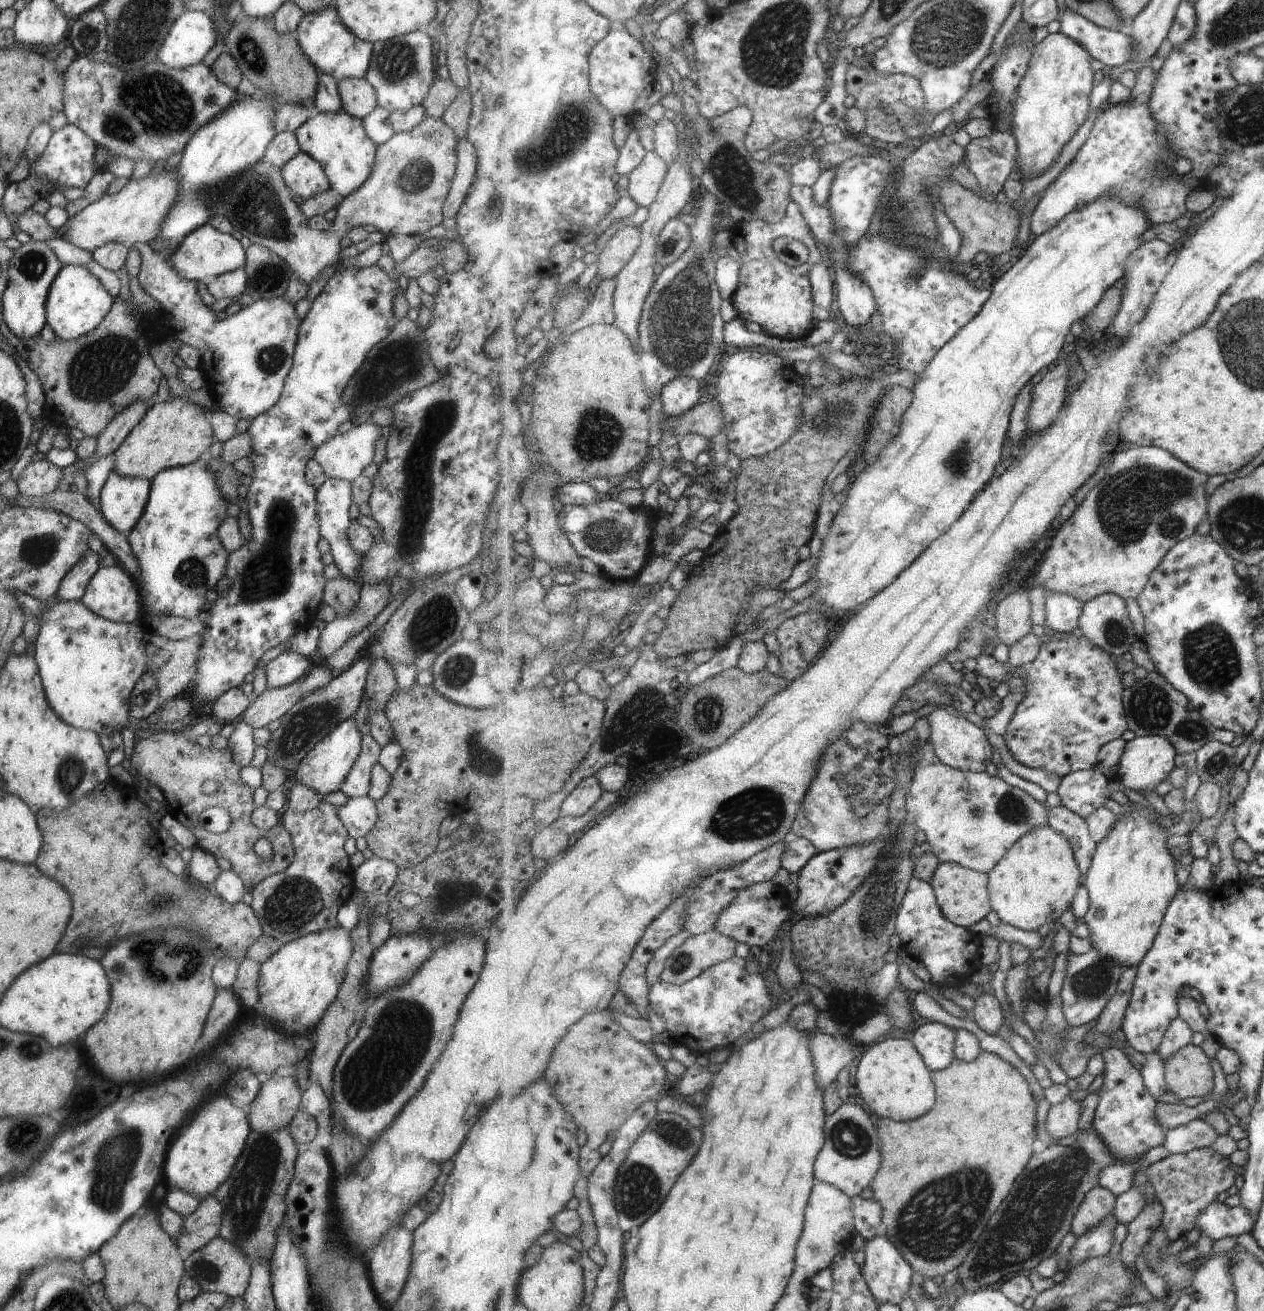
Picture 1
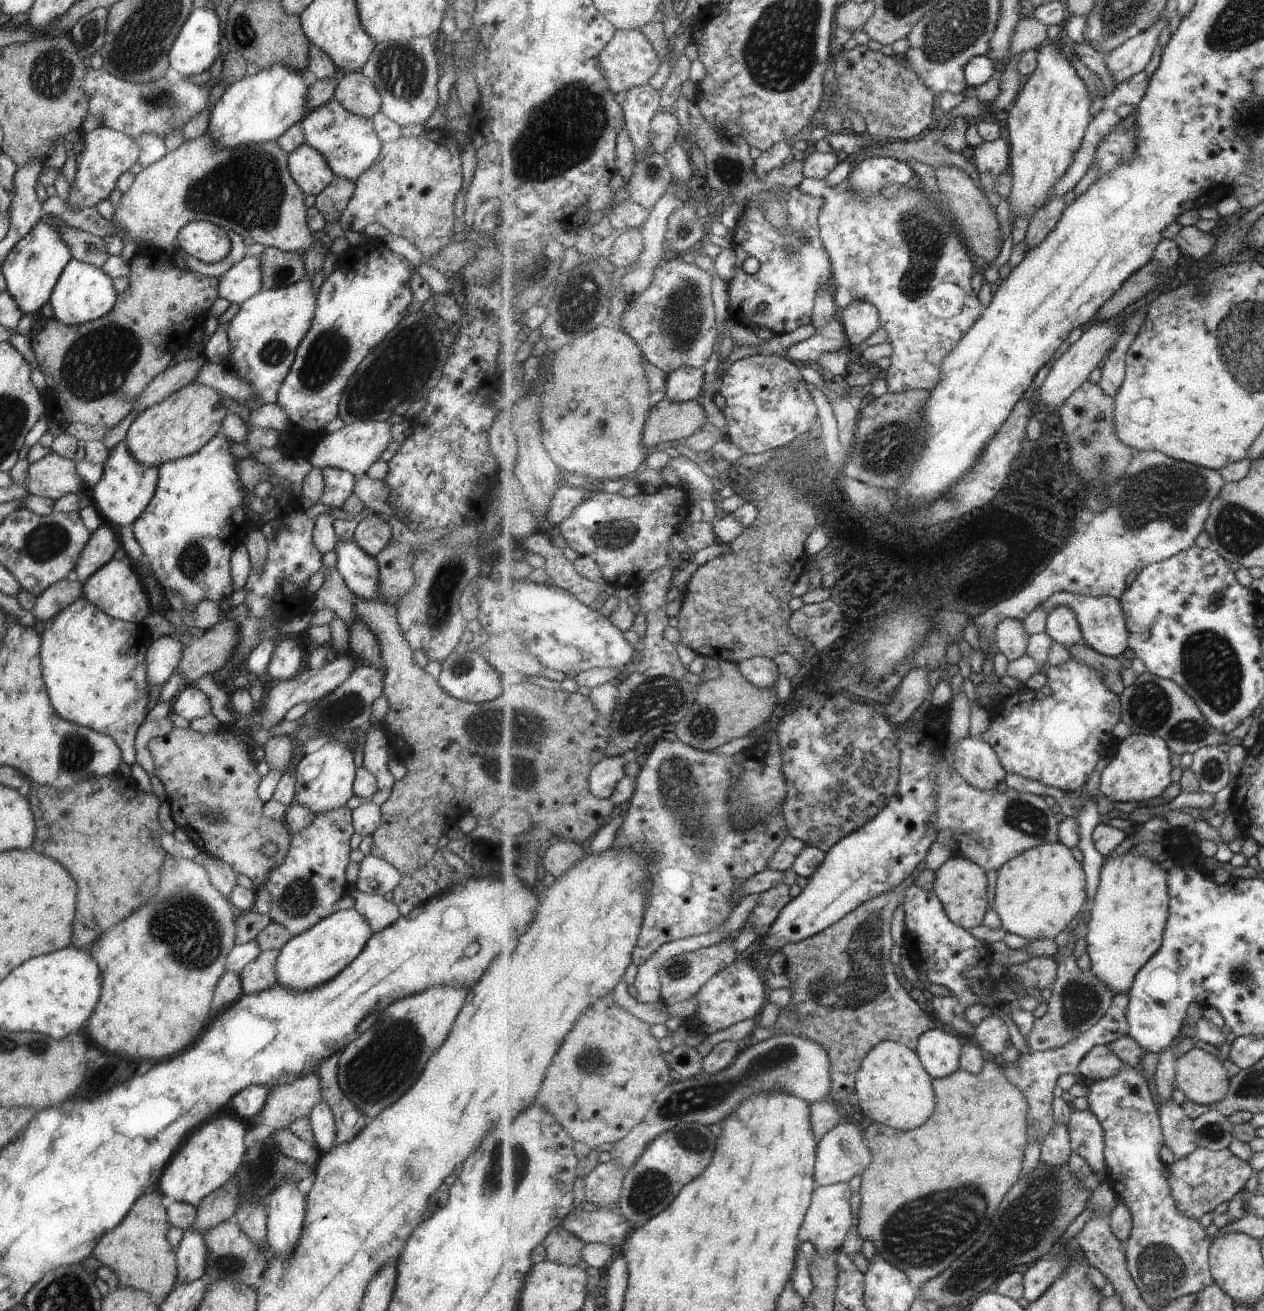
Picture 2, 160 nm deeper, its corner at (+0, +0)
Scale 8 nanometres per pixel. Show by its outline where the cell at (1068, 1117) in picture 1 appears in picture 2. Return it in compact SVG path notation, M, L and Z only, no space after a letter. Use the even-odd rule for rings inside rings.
M1054 1125L1050 1135L1042 1142L1041 1162L1047 1167L1062 1167L1071 1158L1072 1142L1068 1125Z

